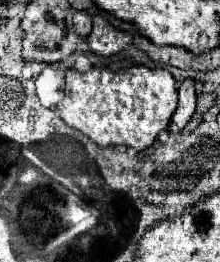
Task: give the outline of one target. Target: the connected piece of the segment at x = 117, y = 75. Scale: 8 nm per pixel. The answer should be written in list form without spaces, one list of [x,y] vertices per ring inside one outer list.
[[[130,66],[112,72],[108,68],[92,68],[88,72],[68,70],[64,98],[58,102],[60,118],[100,146],[128,146],[144,150],[152,146],[178,106],[178,92],[168,70]]]

